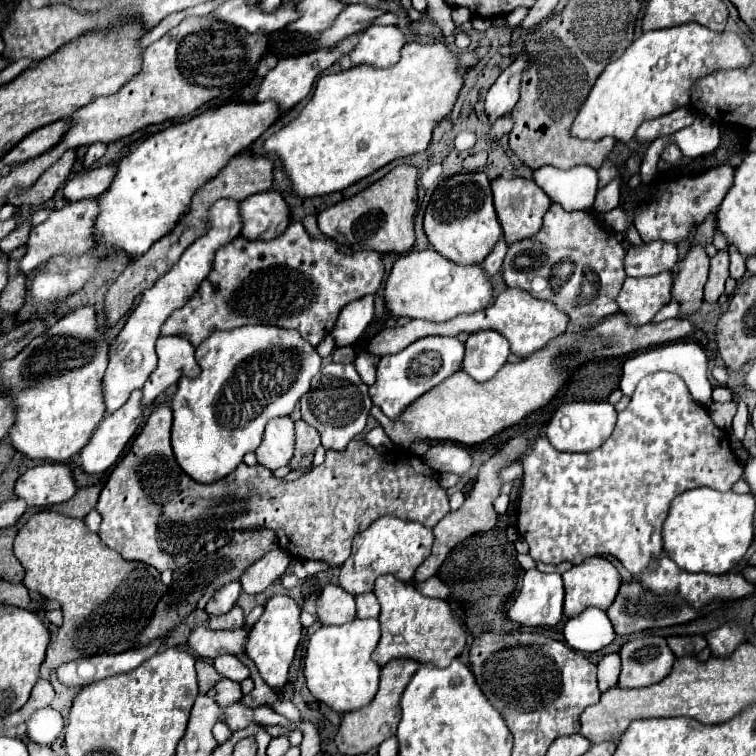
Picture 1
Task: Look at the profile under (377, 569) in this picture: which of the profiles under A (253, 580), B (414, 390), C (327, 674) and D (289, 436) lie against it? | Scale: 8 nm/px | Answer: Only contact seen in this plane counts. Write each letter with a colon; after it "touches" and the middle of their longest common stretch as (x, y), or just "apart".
A: apart
B: apart
C: apart
D: apart

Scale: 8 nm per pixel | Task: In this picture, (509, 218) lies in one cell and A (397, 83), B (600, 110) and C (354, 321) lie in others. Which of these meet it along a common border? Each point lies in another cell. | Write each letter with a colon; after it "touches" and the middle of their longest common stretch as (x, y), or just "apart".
A: apart
B: apart
C: apart

